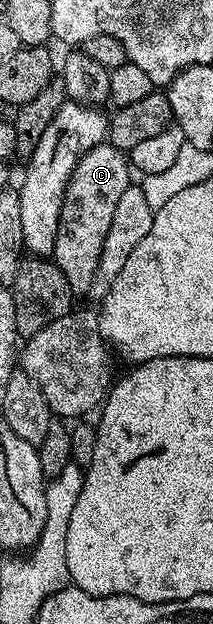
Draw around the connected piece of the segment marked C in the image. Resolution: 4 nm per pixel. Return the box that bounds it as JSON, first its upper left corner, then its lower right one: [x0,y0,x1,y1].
[52,143,131,294]

